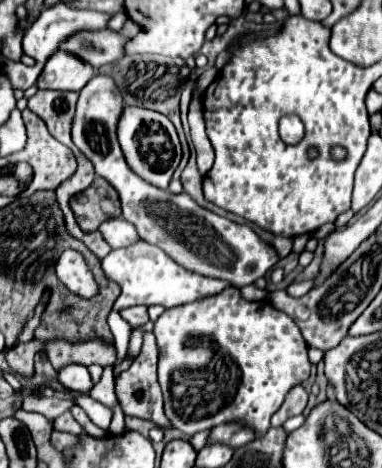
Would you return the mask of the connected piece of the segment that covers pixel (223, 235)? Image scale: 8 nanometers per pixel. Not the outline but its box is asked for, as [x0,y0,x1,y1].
[73,75,279,287]

